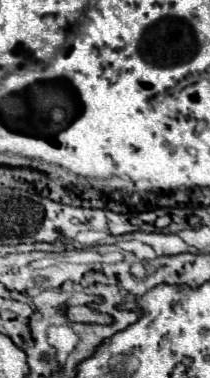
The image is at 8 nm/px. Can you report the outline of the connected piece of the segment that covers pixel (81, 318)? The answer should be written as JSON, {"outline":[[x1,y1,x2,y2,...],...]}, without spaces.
{"outline":[[69,306,67,316,69,316,69,320,83,322,83,324,113,324,111,316,97,312,97,310,91,310,87,306]]}

